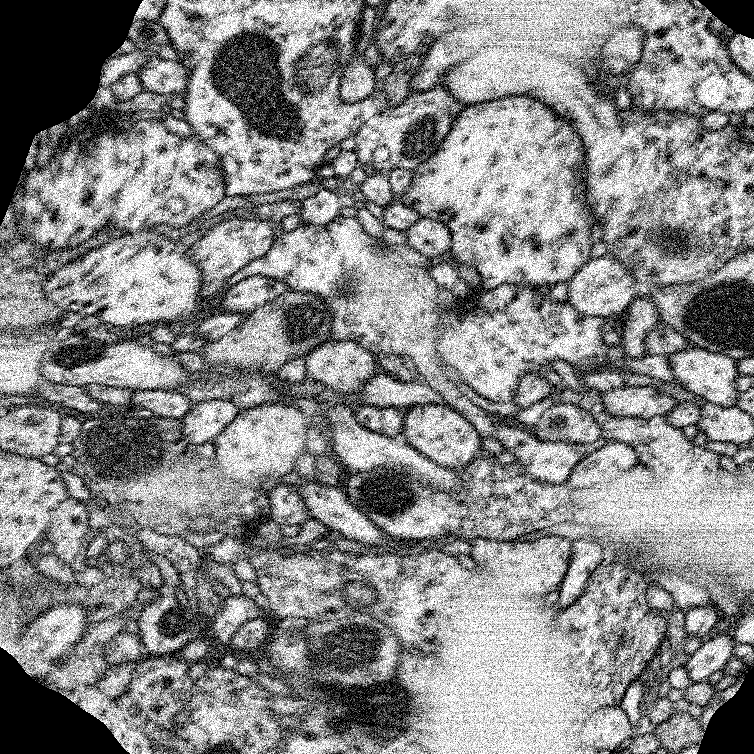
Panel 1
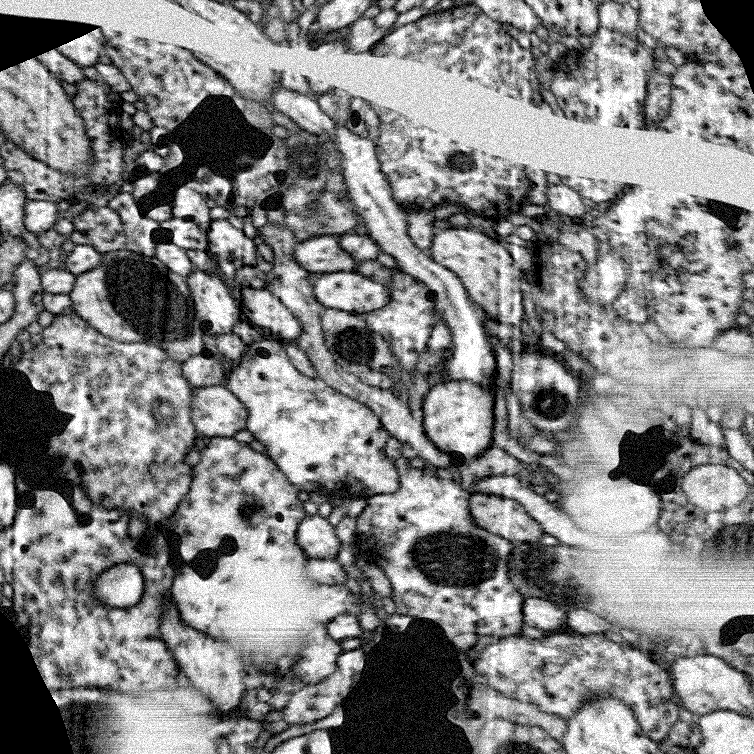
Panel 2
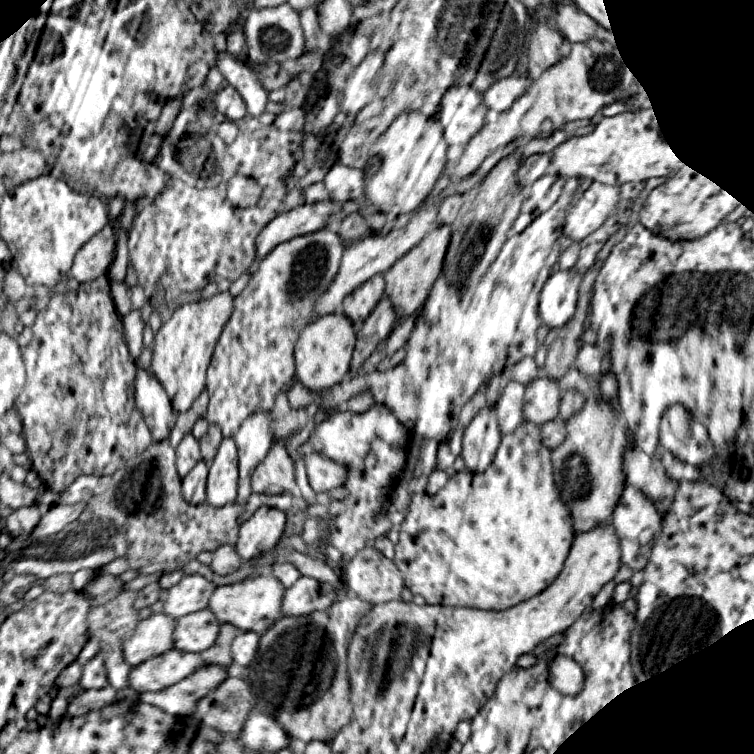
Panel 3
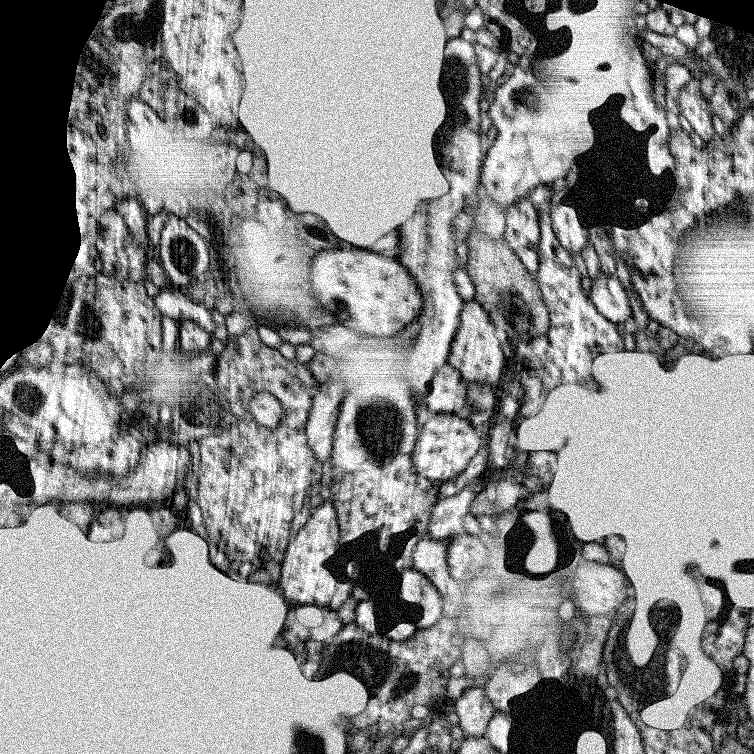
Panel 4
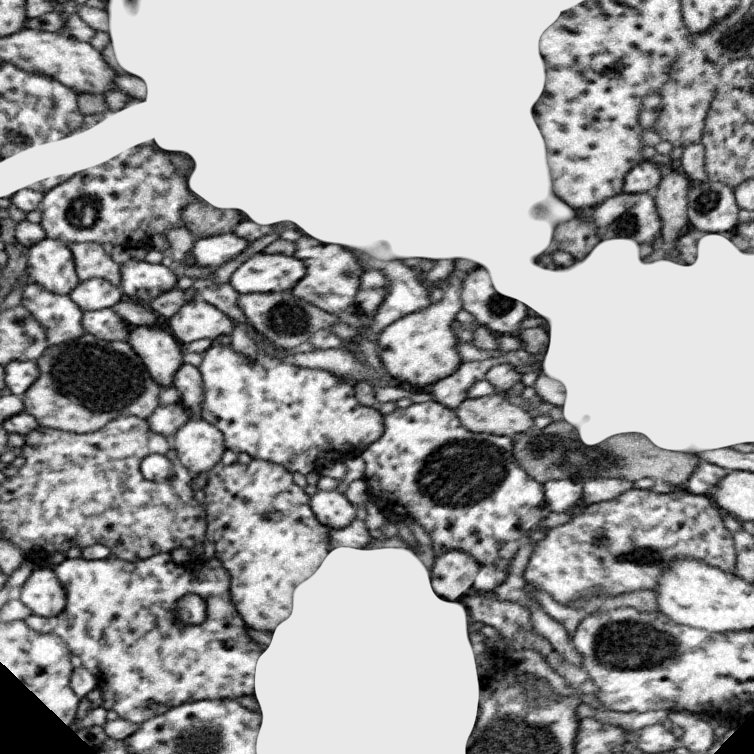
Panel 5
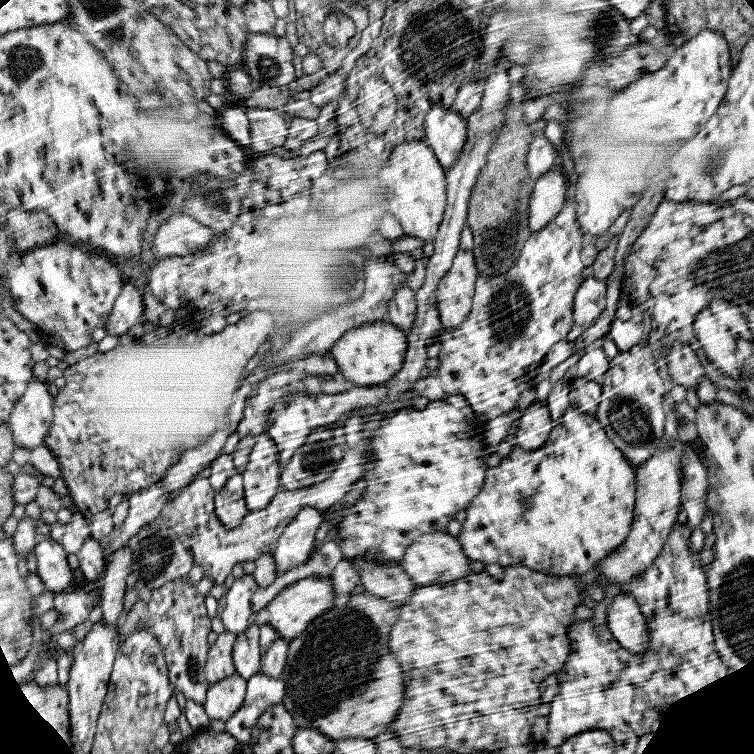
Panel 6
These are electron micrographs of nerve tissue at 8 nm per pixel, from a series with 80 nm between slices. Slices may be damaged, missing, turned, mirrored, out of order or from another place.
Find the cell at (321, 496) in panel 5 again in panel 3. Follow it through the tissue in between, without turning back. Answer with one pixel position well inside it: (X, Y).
(480, 445)

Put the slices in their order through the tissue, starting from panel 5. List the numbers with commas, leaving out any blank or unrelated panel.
5, 2, 6, 1, 3, 4

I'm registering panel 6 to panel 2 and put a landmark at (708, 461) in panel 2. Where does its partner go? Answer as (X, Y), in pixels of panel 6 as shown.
(356, 121)

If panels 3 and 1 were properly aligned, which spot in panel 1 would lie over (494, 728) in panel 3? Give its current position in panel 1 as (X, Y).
(702, 89)

